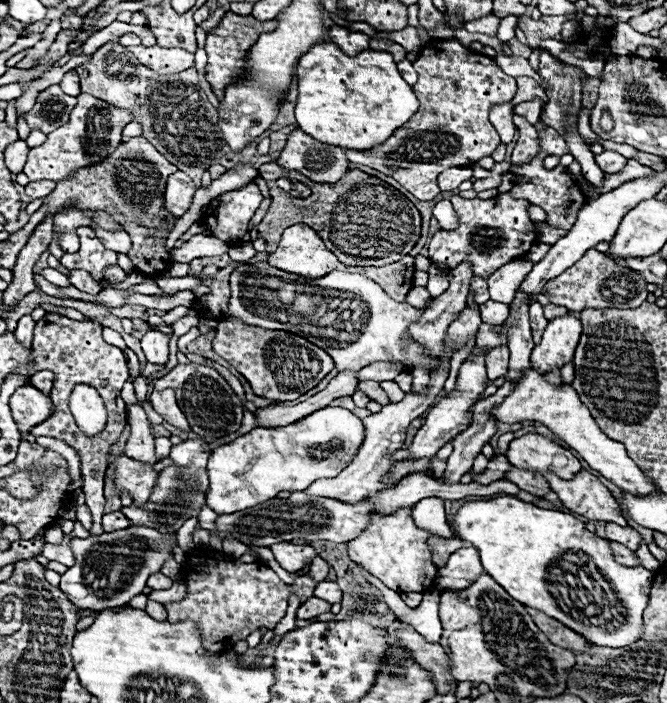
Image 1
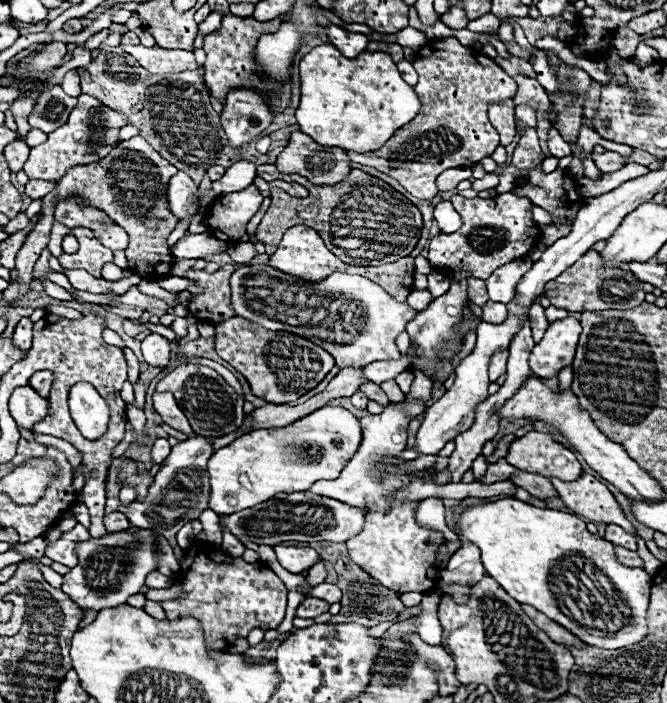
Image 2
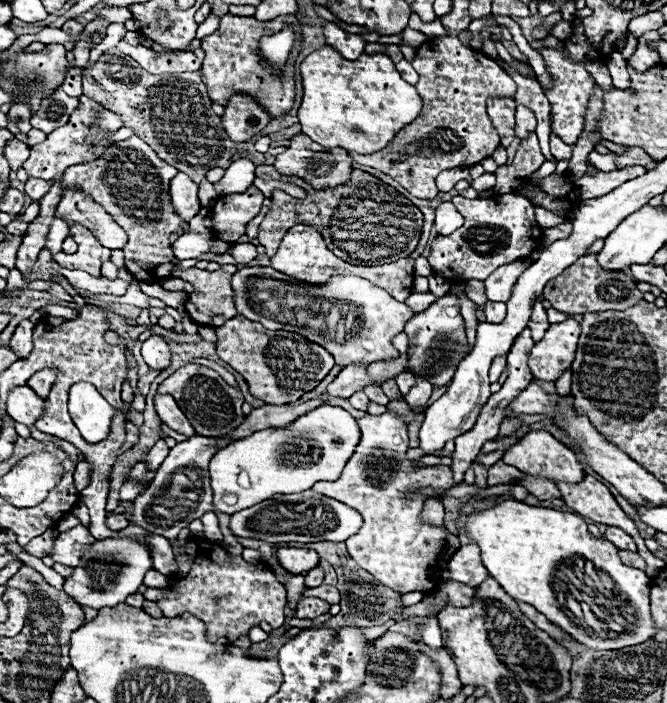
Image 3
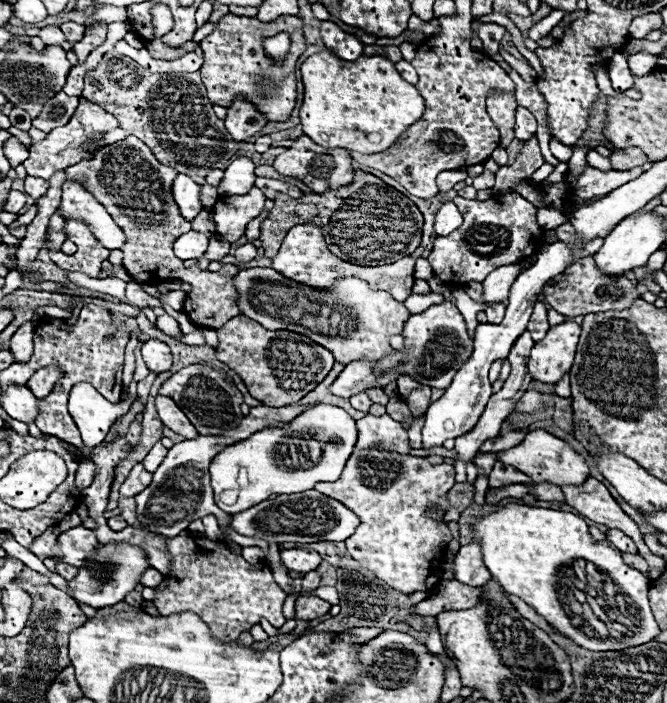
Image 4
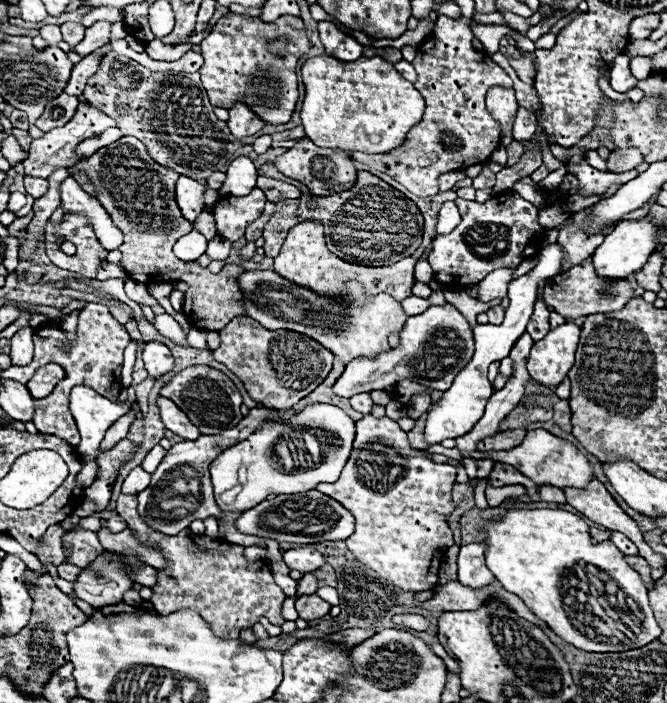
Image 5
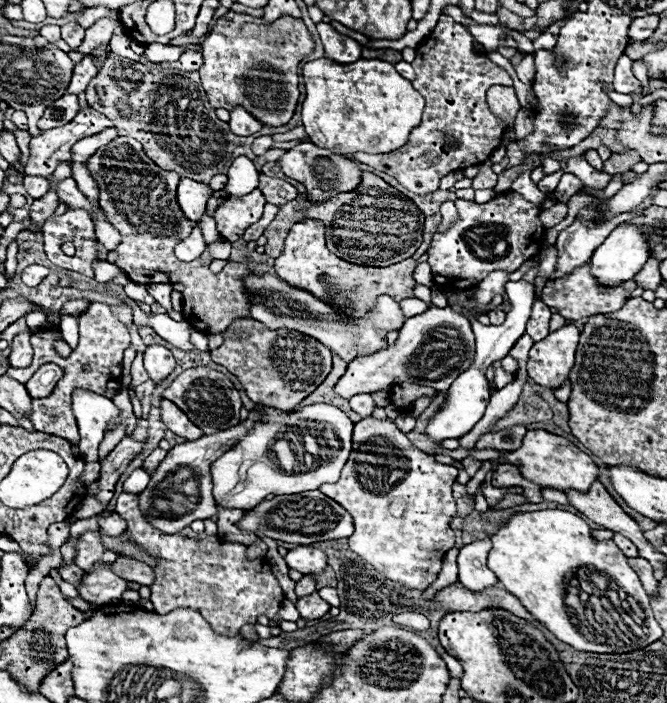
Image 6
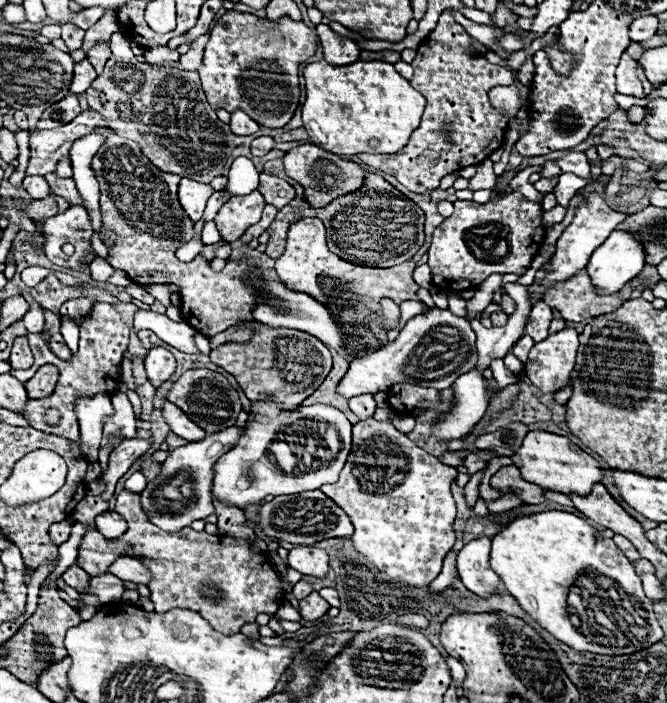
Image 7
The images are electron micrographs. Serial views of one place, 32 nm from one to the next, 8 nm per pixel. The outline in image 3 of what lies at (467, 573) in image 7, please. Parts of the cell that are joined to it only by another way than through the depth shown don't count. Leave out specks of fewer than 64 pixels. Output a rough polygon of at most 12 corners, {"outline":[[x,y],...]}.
{"outline":[[476,544],[460,546],[448,580],[478,586],[486,568]]}

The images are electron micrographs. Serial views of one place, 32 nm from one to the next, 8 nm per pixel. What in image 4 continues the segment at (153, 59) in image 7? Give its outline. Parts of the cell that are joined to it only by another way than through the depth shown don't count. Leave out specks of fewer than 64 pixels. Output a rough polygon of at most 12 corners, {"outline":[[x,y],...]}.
{"outline":[[159,38],[146,48],[156,59],[172,60],[194,51],[199,43],[192,41],[180,48],[170,48]]}

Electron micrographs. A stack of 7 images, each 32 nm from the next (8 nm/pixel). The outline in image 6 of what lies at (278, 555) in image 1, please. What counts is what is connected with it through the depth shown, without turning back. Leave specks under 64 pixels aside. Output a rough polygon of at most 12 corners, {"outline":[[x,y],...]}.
{"outline":[[312,546],[288,550],[284,560],[302,574],[320,574],[326,554]]}

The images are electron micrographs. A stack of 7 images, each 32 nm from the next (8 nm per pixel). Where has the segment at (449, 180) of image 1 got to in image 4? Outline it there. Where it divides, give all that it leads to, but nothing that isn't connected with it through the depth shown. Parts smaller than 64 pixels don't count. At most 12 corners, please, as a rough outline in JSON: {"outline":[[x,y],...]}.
{"outline":[[466,168],[444,170],[436,182],[440,192],[448,192],[454,184],[468,178]]}

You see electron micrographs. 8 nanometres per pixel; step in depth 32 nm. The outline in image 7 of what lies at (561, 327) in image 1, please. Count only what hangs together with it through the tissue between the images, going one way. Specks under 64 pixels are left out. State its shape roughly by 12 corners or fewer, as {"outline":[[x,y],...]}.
{"outline":[[564,328],[536,342],[528,380],[556,392],[570,380],[578,332]]}

